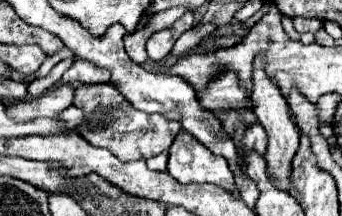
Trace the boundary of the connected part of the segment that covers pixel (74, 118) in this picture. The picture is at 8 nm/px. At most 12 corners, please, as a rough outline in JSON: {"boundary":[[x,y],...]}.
{"boundary":[[69,107],[59,115],[65,123],[79,125],[83,111]]}

